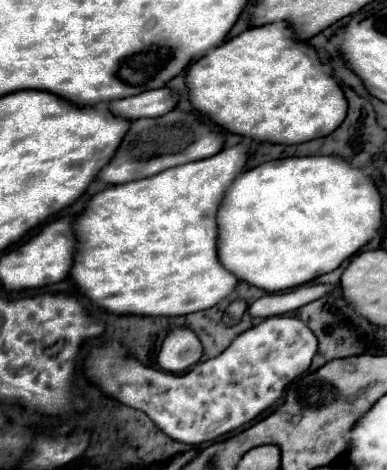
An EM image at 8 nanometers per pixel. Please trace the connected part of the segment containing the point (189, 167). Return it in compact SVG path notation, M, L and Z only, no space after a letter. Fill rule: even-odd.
M236 144L232 148L224 148L208 160L168 168L168 172L118 184L92 196L84 212L76 218L78 254L70 278L78 290L112 314L182 316L208 310L222 302L236 288L238 278L218 260L216 212L232 180L244 172L248 158L248 148L244 144Z

